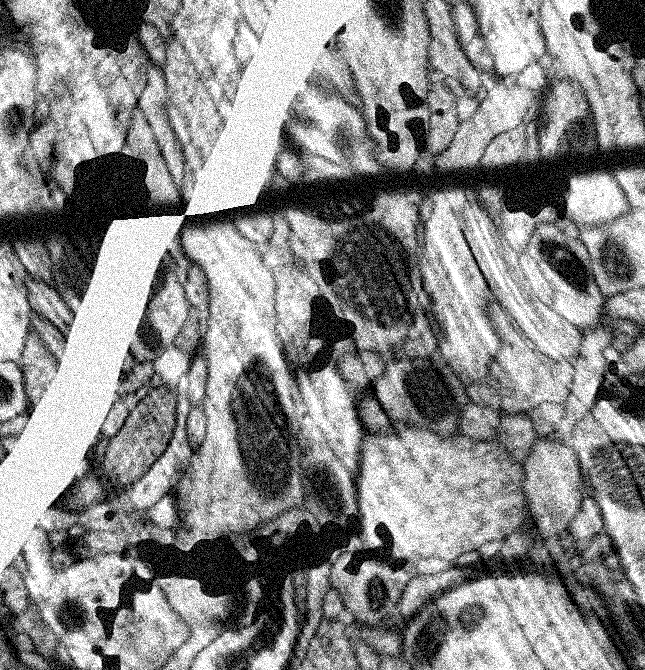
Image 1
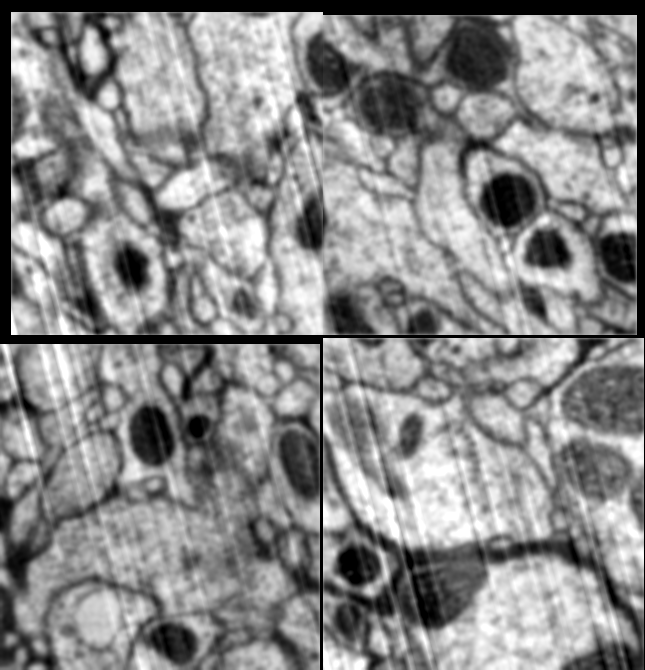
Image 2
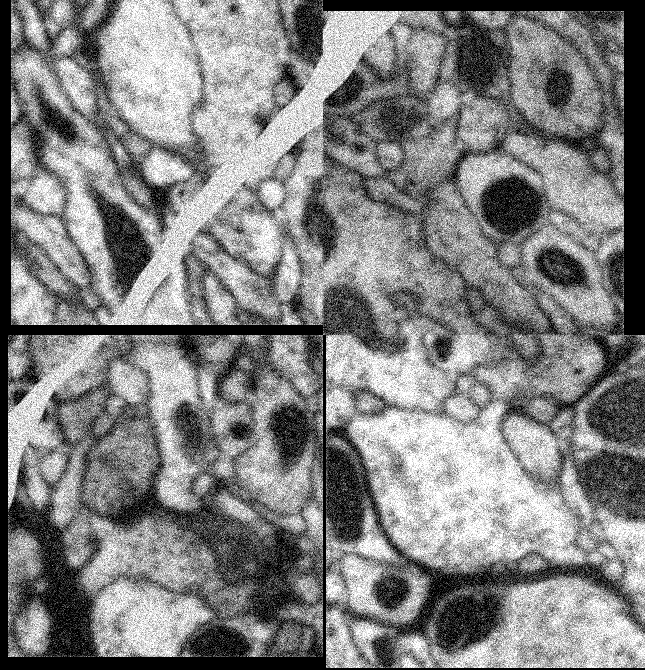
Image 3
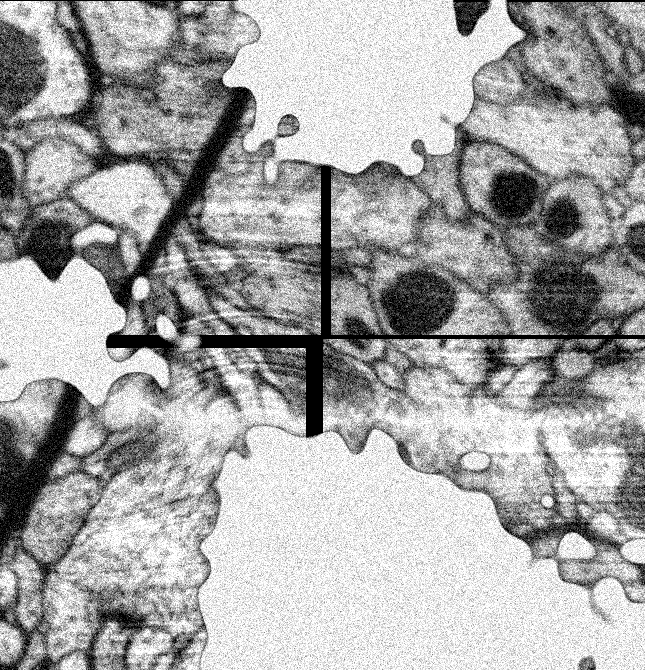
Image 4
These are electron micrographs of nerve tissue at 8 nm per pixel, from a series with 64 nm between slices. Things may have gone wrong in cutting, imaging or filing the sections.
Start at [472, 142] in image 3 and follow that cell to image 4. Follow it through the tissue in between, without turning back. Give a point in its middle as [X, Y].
[491, 77]

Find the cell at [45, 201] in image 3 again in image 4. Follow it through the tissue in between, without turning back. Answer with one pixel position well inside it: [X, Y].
[132, 195]

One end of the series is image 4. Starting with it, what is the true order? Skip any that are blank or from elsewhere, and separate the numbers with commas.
4, 2, 3, 1

